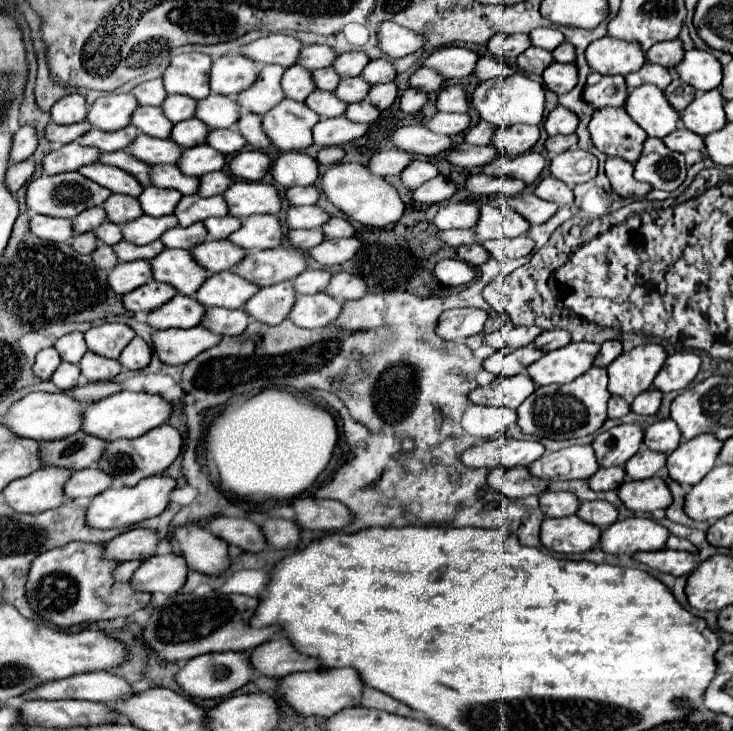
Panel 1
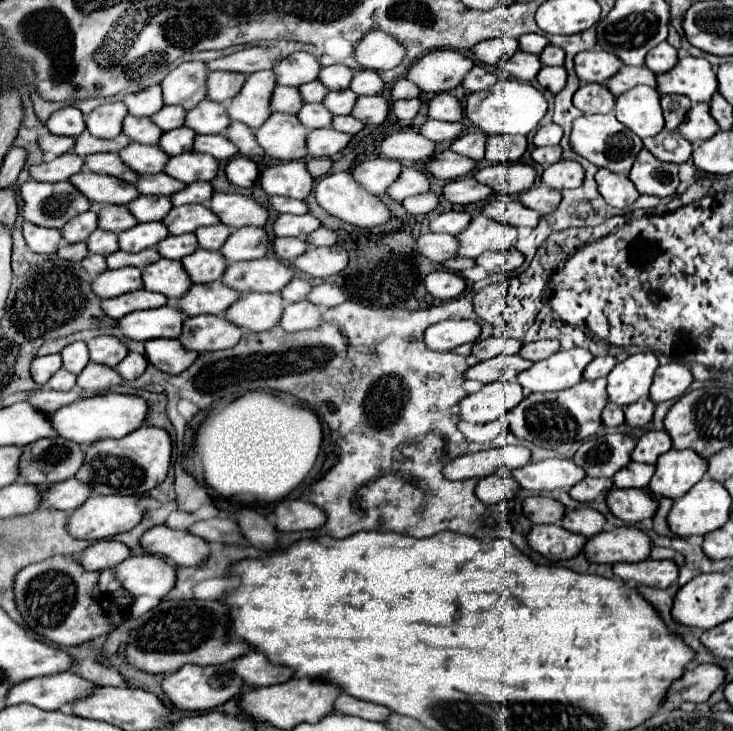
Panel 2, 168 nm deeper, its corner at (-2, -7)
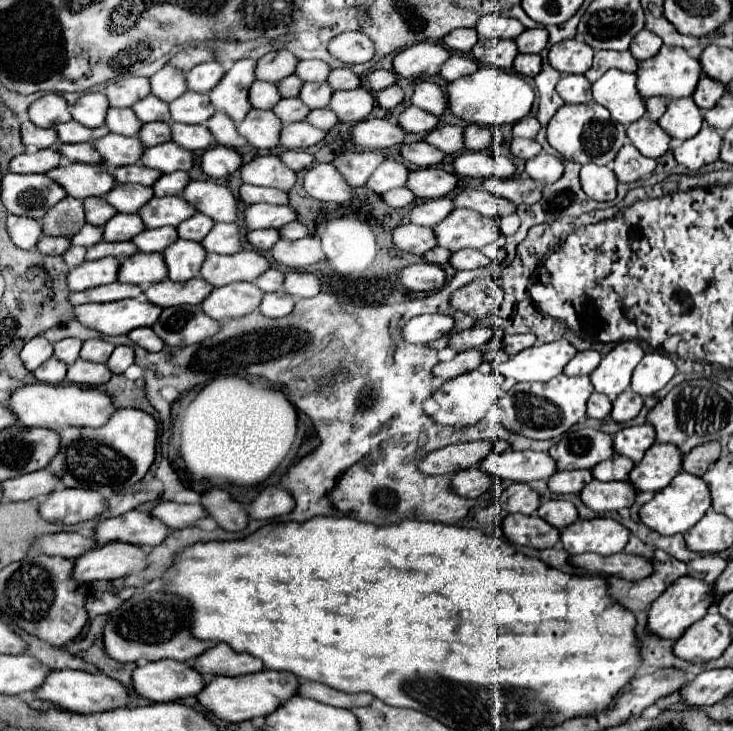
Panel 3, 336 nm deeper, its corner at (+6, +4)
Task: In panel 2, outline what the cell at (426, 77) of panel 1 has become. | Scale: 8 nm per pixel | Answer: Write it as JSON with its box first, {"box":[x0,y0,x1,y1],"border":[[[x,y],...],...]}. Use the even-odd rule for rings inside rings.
{"box":[392,79,422,99],"border":[[[398,79],[396,85],[392,87],[392,99],[412,99],[418,97],[420,93],[422,93],[420,87],[408,79]]]}

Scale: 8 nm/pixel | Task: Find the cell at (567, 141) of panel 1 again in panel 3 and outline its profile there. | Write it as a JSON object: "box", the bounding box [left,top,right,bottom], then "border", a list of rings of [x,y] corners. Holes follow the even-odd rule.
{"box":[510,138,540,160],"border":[[[514,138],[512,144],[510,144],[510,154],[514,158],[522,158],[522,160],[528,160],[532,158],[534,154],[540,154],[540,144],[536,140],[524,140],[524,138]]]}

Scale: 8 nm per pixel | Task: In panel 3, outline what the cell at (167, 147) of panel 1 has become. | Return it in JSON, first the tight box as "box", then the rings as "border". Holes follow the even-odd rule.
{"box":[92,134,142,166],"border":[[[108,134],[104,138],[98,138],[92,142],[94,150],[102,156],[102,166],[126,166],[138,162],[138,156],[142,156],[142,142],[134,136],[120,136],[120,134]]]}

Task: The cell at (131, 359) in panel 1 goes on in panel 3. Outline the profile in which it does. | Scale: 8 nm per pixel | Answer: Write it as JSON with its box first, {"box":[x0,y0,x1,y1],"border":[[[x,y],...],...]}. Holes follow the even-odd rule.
{"box":[108,346,134,374],"border":[[[116,346],[108,360],[108,368],[112,374],[124,374],[124,370],[134,364],[134,350],[128,346]]]}

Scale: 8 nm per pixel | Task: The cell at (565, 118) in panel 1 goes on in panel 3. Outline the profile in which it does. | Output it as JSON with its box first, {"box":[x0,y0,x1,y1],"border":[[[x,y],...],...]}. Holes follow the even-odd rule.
{"box":[512,116,540,138],"border":[[[524,116],[522,120],[518,120],[512,126],[512,136],[520,136],[520,138],[534,138],[540,130],[538,120],[534,120],[534,116]]]}

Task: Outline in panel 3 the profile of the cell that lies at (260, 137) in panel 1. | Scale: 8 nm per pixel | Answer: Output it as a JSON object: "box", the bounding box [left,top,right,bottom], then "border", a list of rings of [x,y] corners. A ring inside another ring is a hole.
{"box":[206,112,246,148],"border":[[[216,112],[208,122],[206,122],[206,128],[212,132],[214,140],[222,146],[228,146],[228,148],[238,148],[238,146],[244,146],[246,144],[246,138],[238,134],[236,130],[236,124],[222,112]]]}

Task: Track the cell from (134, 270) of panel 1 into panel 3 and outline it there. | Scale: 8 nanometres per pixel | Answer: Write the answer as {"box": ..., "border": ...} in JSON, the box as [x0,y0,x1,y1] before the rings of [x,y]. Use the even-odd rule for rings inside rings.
{"box":[68,258,118,292],"border":[[[100,258],[94,262],[82,262],[68,274],[68,288],[72,292],[76,290],[86,290],[86,288],[96,288],[102,284],[116,282],[118,278],[118,258]]]}

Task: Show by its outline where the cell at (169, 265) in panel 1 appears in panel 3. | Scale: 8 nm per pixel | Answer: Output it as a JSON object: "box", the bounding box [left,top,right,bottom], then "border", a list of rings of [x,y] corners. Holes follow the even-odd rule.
{"box":[118,252,166,288],"border":[[[136,252],[134,256],[122,260],[118,268],[118,282],[136,284],[142,288],[146,284],[154,284],[164,278],[166,278],[166,264],[162,260],[162,254]]]}

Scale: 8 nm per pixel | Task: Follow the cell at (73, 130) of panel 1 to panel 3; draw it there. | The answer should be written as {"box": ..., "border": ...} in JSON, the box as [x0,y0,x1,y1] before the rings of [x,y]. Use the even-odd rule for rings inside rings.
{"box":[22,120,58,150],"border":[[[24,120],[22,122],[22,144],[28,150],[52,148],[56,142],[58,142],[58,136],[56,136],[56,132],[52,128],[50,130],[44,130],[44,128],[34,126],[30,120]]]}

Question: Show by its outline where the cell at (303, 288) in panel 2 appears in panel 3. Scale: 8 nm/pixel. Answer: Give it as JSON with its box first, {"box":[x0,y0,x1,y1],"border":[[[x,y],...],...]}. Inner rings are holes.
{"box":[254,268,282,292],"border":[[[268,268],[266,272],[262,272],[262,276],[258,276],[258,280],[254,280],[254,284],[262,290],[262,292],[276,292],[282,290],[282,272],[276,268]]]}

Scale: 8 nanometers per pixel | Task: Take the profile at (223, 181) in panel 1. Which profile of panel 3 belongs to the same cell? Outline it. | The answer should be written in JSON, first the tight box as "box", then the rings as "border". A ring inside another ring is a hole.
{"box":[152,172,190,196],"border":[[[172,172],[172,174],[164,174],[160,176],[152,190],[154,190],[154,196],[174,196],[174,194],[180,194],[182,188],[190,182],[188,174],[186,172]]]}

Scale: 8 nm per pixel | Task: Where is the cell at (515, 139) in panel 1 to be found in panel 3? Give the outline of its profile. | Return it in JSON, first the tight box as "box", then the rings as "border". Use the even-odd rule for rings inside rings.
{"box":[464,126,494,150],"border":[[[464,126],[464,148],[466,150],[490,150],[494,146],[492,132],[482,126]]]}

